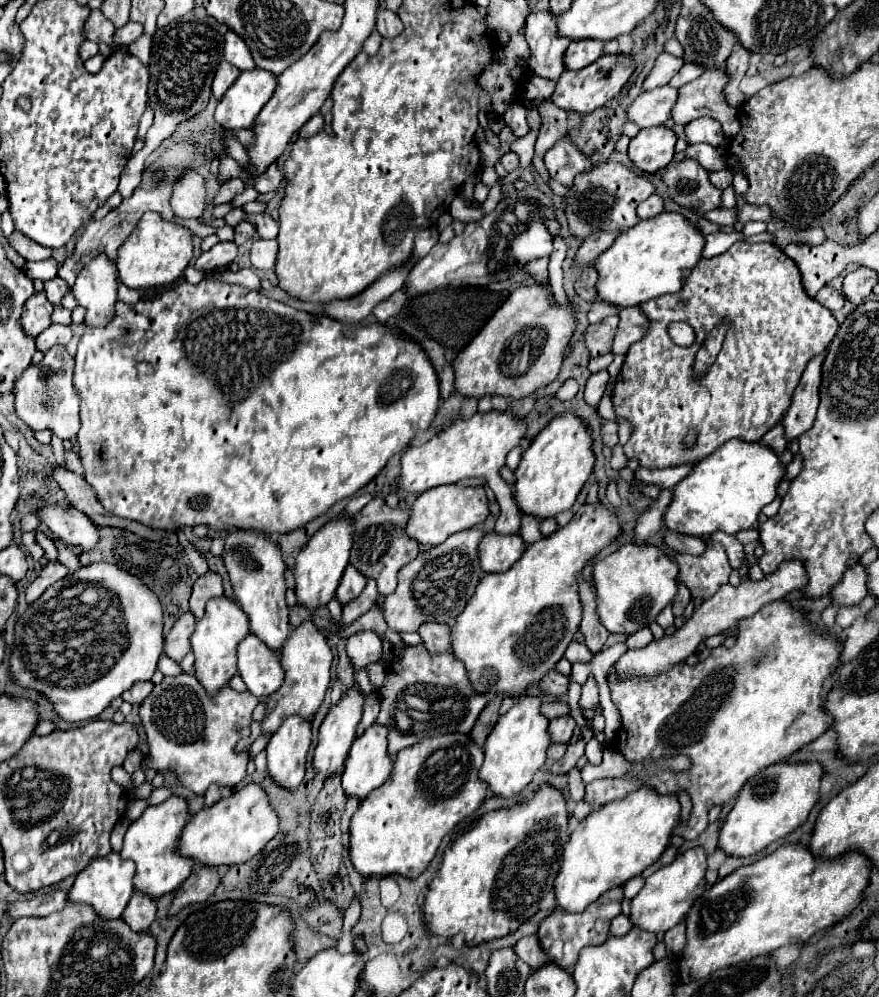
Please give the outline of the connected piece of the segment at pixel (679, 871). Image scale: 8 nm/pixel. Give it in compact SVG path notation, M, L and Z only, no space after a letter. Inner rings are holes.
M693 847L685 853L681 853L671 865L665 865L657 869L651 877L645 879L643 889L633 897L631 901L631 921L637 927L649 929L653 933L667 931L681 923L687 915L687 911L693 907L695 899L701 897L705 891L705 871L707 871L707 855L703 847Z

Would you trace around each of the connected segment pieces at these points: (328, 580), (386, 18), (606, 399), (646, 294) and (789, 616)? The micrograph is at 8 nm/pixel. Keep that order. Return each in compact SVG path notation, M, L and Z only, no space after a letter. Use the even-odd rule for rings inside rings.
M339 515L337 519L331 519L325 527L321 527L315 537L307 541L307 545L299 551L295 559L295 579L297 579L297 601L305 607L319 607L327 605L335 597L335 589L341 581L341 575L345 567L349 565L349 553L353 545L353 531L355 531L355 519L347 515Z
M383 9L383 11L379 11L377 31L381 33L381 37L397 37L403 31L403 23L397 17L397 13Z
M605 394L598 406L598 413L606 420L616 420L617 416L615 414L611 396Z
M663 211L657 217L639 221L635 227L623 231L615 243L597 257L599 299L621 307L633 307L665 293L679 293L687 275L701 259L703 247L703 233L681 213Z
M779 599L779 601L773 601L769 603L767 607L763 607L761 611L757 611L753 617L747 617L747 619L741 619L739 625L737 625L737 635L735 635L735 645L731 649L719 645L715 647L709 657L701 663L695 663L695 665L675 665L671 667L669 671L661 673L661 675L655 675L655 677L631 677L631 679L619 679L617 673L609 671L607 675L607 681L609 681L609 689L611 689L611 699L613 703L617 705L619 713L621 713L621 729L617 733L617 749L621 755L625 755L625 759L629 761L641 761L641 759L657 759L657 757L663 757L663 755L677 755L677 751L681 755L687 755L691 757L693 761L693 767L685 773L673 773L673 771L659 771L655 777L643 777L643 779L635 779L635 781L629 781L629 779L597 779L593 783L589 783L585 787L585 799L593 803L593 811L597 807L601 807L603 803L611 801L611 799L621 799L623 795L639 789L639 785L649 785L649 787L655 787L659 793L673 793L677 795L677 787L685 789L689 795L691 795L691 801L693 801L693 811L691 811L691 817L689 817L689 823L687 825L679 825L675 829L677 835L683 835L685 839L697 839L705 827L707 827L707 813L711 807L715 805L723 805L727 803L729 799L733 799L739 789L745 785L747 779L751 779L753 775L757 775L763 767L771 765L771 763L777 763L777 761L785 761L789 755L793 755L795 751L799 751L801 747L805 747L807 743L815 741L819 735L823 735L827 729L831 729L831 715L825 711L825 701L823 701L823 679L829 679L833 669L837 667L839 663L839 653L841 653L841 645L839 645L839 639L837 635L831 635L829 631L821 631L817 625L813 625L809 619L807 619L807 611L803 609L795 609L791 605L791 601L785 601L785 599Z

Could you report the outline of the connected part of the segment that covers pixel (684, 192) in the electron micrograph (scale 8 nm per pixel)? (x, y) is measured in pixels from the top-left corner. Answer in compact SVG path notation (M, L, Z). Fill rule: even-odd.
M695 159L673 161L667 167L663 181L669 185L671 197L683 207L699 207L705 213L721 207L723 191L709 183L707 171Z

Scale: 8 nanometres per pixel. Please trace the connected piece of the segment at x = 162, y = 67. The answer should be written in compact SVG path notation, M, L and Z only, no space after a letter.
M197 5L187 19L177 19L165 27L159 27L153 35L153 55L149 63L149 101L155 109L155 121L145 137L145 147L131 155L119 183L119 193L123 199L129 199L141 181L141 171L145 167L147 155L151 155L165 137L169 137L177 123L197 115L211 97L211 83L215 77L215 69L223 59L223 39L229 31L227 25L217 23L207 15L203 5Z

